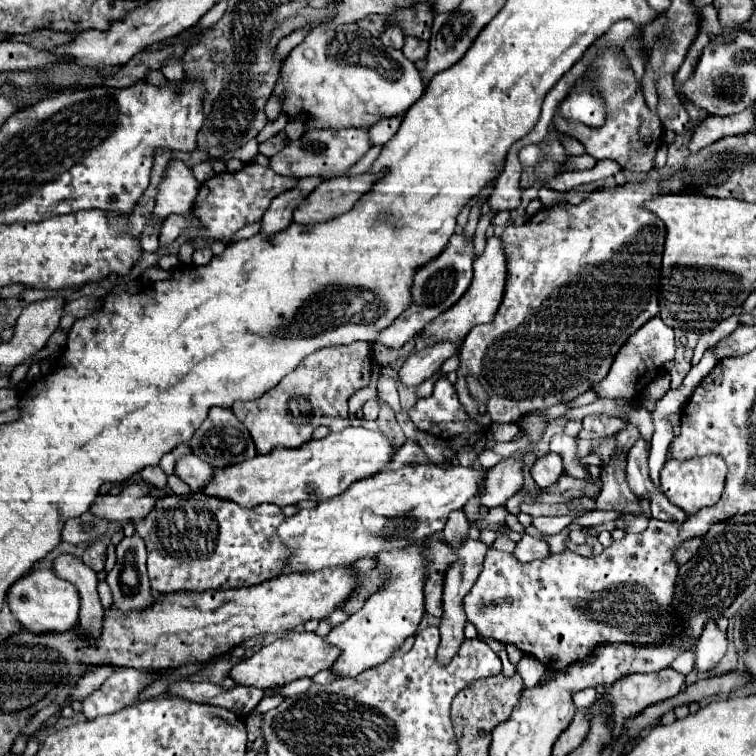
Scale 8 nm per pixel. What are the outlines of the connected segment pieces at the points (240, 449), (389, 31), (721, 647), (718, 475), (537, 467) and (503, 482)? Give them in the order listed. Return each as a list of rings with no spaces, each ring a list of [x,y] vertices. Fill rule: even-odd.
[[[222,407],[210,409],[206,421],[200,425],[200,429],[190,439],[190,449],[194,455],[204,459],[214,469],[228,467],[228,465],[234,465],[234,463],[240,463],[240,461],[246,461],[246,459],[252,459],[258,455],[248,429],[236,419],[236,415],[230,409],[222,409]]]
[[[386,27],[386,31],[380,35],[380,41],[382,41],[382,45],[386,45],[386,47],[394,47],[394,49],[402,49],[402,45],[404,45],[404,35],[402,35],[402,31],[398,29],[398,27]]]
[[[716,621],[706,623],[702,635],[694,645],[696,671],[710,671],[726,653],[726,633],[718,629]]]
[[[708,455],[708,457],[694,457],[688,461],[678,461],[678,459],[670,459],[666,461],[666,465],[662,467],[662,493],[682,511],[686,511],[688,515],[700,511],[702,507],[714,505],[724,489],[724,481],[726,481],[726,473],[728,467],[724,463],[724,459],[720,455]]]
[[[548,453],[544,457],[538,457],[534,461],[534,465],[530,467],[530,473],[532,473],[532,479],[536,481],[536,485],[540,489],[550,487],[564,473],[562,457],[558,453]]]
[[[516,453],[514,457],[504,459],[486,471],[486,493],[480,495],[482,505],[488,509],[502,505],[522,489],[522,457],[522,453]]]

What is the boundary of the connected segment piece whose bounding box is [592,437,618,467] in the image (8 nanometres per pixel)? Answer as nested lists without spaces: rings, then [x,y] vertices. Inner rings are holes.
[[[606,437],[602,443],[600,443],[600,447],[596,447],[592,453],[594,455],[598,455],[600,457],[600,467],[606,467],[608,463],[610,463],[610,457],[614,455],[614,451],[616,451],[616,447],[618,447],[618,443],[616,443],[616,437]]]

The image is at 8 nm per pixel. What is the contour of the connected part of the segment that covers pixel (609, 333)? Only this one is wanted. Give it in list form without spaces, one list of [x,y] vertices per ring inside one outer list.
[[[642,181],[642,183],[626,183],[614,189],[602,189],[602,191],[594,191],[588,199],[584,199],[580,205],[568,205],[568,203],[558,203],[552,205],[548,209],[538,211],[534,217],[530,217],[524,225],[516,227],[516,225],[508,225],[502,235],[502,247],[504,247],[504,255],[508,261],[508,281],[506,281],[506,289],[504,289],[504,299],[502,305],[494,317],[492,323],[488,325],[476,325],[466,339],[460,345],[460,367],[458,367],[458,381],[456,381],[456,391],[460,397],[460,403],[466,407],[468,415],[476,417],[478,415],[478,401],[470,395],[468,391],[468,383],[466,379],[470,375],[474,375],[482,387],[486,389],[488,401],[492,401],[492,421],[518,421],[522,415],[530,413],[532,409],[542,409],[542,407],[550,407],[550,405],[560,405],[566,403],[582,393],[586,393],[594,383],[602,381],[612,365],[614,355],[618,353],[618,349],[626,343],[626,339],[630,335],[634,335],[648,319],[658,315],[658,279],[660,279],[660,263],[662,263],[662,251],[664,251],[664,225],[660,223],[660,219],[656,215],[652,215],[650,211],[642,209],[642,203],[646,199],[658,197],[662,193],[676,193],[682,191],[686,185],[682,181]]]

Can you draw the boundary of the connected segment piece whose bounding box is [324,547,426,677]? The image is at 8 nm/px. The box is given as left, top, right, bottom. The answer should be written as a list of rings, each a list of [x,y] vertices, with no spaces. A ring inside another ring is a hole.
[[[406,547],[396,551],[380,551],[376,555],[378,561],[384,565],[390,579],[386,581],[384,589],[374,593],[364,607],[350,615],[344,623],[334,627],[324,641],[332,647],[340,649],[338,659],[334,661],[332,673],[336,677],[356,677],[362,671],[376,667],[390,659],[390,655],[400,649],[406,637],[416,633],[416,627],[424,615],[424,579],[426,579],[426,565],[420,547]]]

